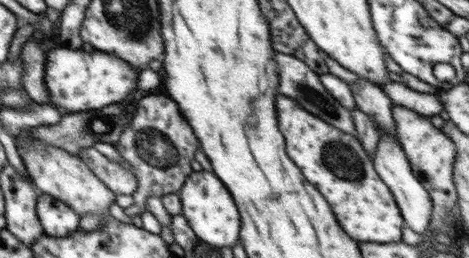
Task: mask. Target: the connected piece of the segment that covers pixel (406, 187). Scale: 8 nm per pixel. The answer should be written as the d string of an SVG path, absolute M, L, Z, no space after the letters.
M378 127L377 130L379 132L379 141L378 141L378 146L376 147L376 154L374 156L374 168L376 169L376 172L379 174L379 178L385 183L386 187L389 187L389 190L391 191L392 195L395 195L395 201L396 204L399 206L400 212L403 213L403 219L405 221L405 225L409 226L415 233L418 233L422 237L424 237L425 231L429 228L429 223L431 223L432 220L432 211L433 211L433 202L431 201L431 198L429 194L427 194L427 191L421 186L421 183L417 181L416 178L414 178L409 160L407 159L407 156L405 155L405 152L403 151L403 148L401 147L401 144L399 143L398 137L397 136L392 136L390 133L384 132L383 130L379 131Z

